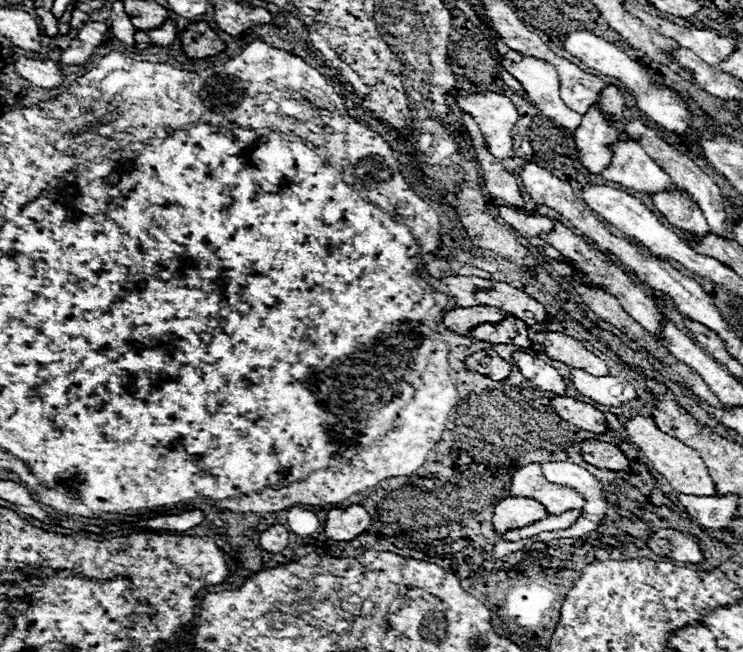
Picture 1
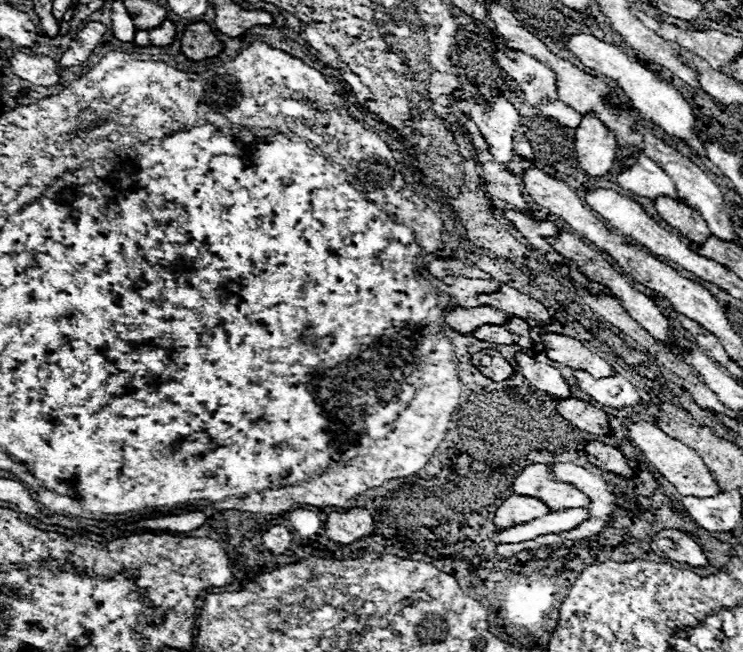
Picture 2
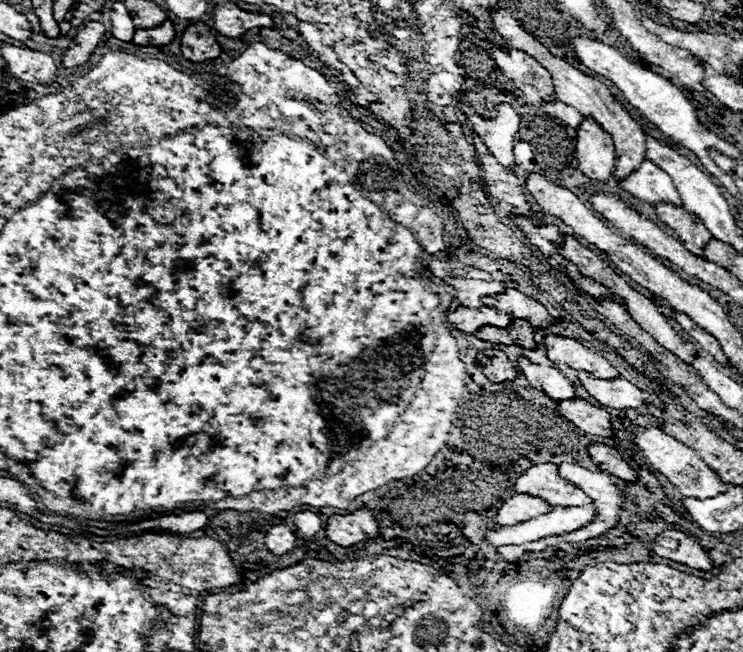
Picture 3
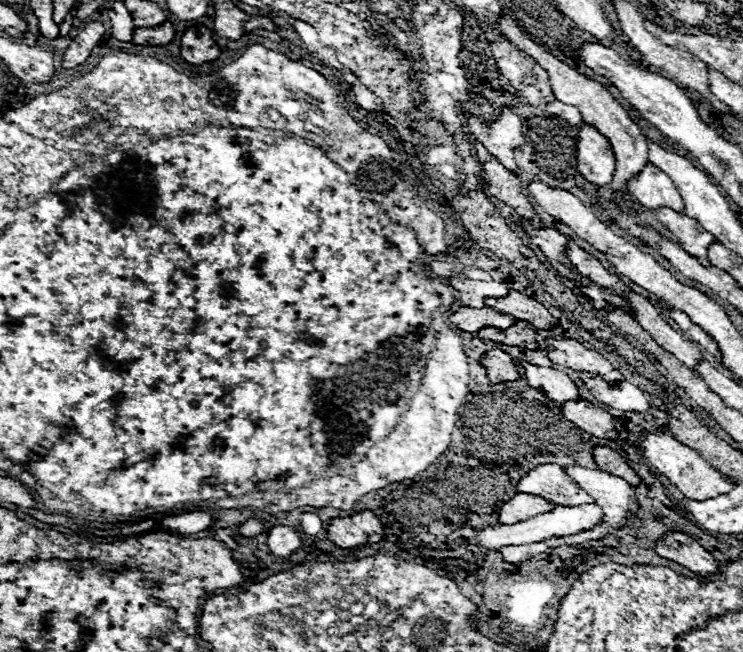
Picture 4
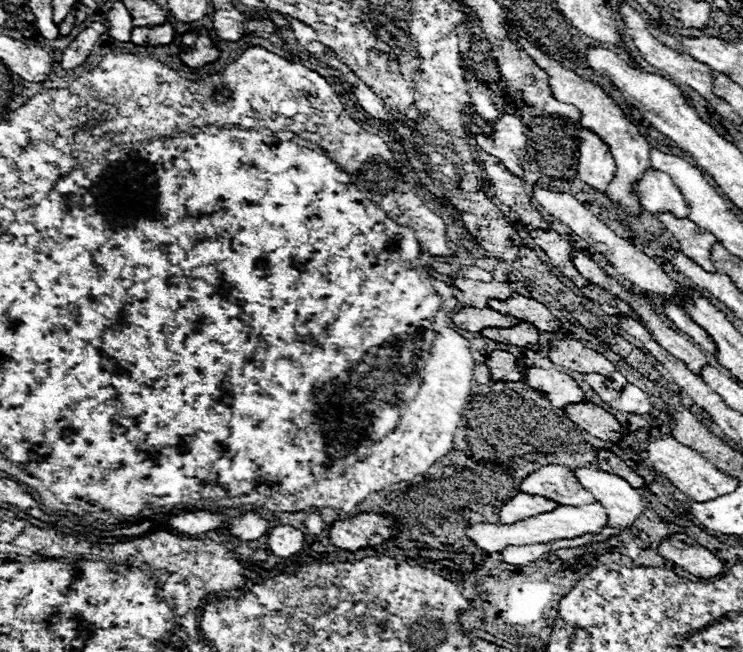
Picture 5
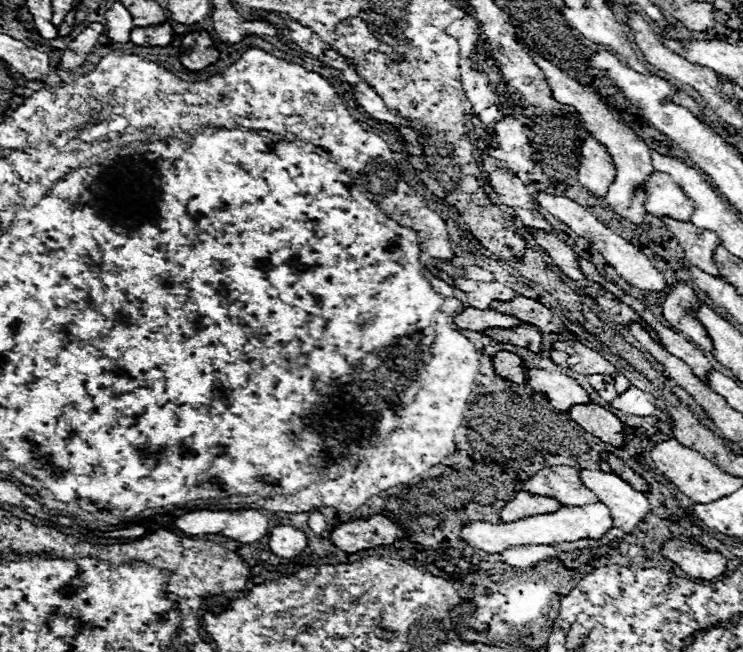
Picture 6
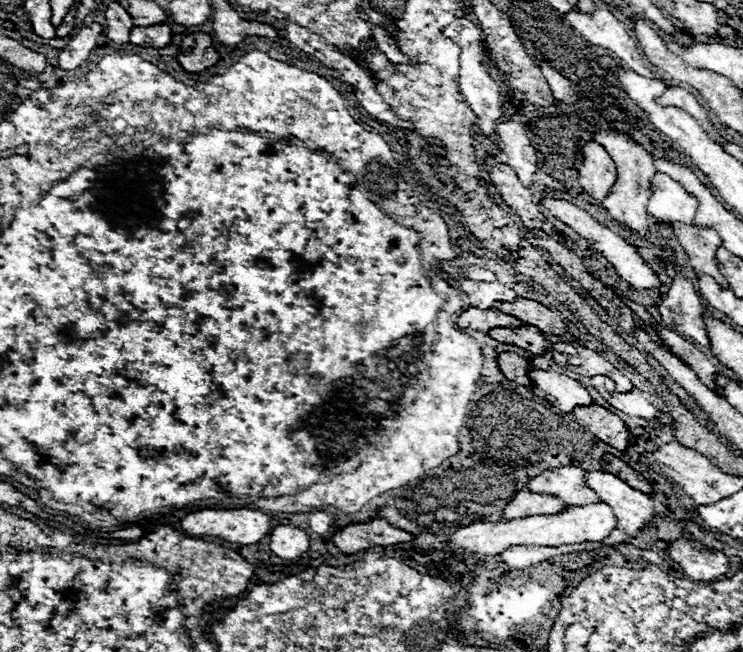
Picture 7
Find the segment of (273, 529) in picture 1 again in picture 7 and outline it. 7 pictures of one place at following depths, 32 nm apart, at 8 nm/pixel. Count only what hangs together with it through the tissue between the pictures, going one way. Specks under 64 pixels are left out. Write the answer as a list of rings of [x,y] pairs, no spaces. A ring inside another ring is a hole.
[[[276,526],[270,532],[270,548],[278,558],[300,558],[310,546],[310,538],[304,530],[294,526]]]

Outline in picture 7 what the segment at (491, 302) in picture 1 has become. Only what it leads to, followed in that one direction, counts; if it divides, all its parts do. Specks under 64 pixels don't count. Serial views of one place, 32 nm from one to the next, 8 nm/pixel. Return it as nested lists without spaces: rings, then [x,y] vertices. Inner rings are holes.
[[[518,296],[514,302],[494,302],[492,308],[500,310],[504,314],[516,316],[524,324],[536,326],[544,334],[564,334],[566,332],[566,324],[552,310],[548,310],[546,306],[542,306],[536,300]]]

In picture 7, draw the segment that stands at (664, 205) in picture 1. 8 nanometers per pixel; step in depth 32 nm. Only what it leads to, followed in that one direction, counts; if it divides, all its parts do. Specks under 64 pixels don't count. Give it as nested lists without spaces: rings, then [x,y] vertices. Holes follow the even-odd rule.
[[[668,222],[668,224],[672,226],[672,232],[682,244],[690,266],[702,274],[716,278],[718,282],[726,286],[726,280],[720,274],[718,262],[716,262],[716,248],[722,244],[720,236],[708,228],[696,228],[696,226],[680,224],[680,222]]]

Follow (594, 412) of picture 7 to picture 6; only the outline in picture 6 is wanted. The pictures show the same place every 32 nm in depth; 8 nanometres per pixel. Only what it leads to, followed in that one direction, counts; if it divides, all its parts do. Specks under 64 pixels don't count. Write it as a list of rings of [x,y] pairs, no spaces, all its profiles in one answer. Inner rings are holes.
[[[576,404],[568,410],[568,416],[582,426],[592,436],[610,442],[612,446],[624,444],[624,426],[622,422],[608,410],[598,404]]]

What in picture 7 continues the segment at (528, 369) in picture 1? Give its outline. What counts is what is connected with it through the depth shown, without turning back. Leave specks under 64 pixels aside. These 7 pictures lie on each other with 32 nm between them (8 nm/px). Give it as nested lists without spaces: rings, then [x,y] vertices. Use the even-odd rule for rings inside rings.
[[[530,370],[528,376],[532,380],[532,390],[536,394],[546,394],[542,398],[546,398],[560,412],[568,414],[574,406],[592,404],[586,388],[580,382],[568,378],[566,374],[554,370]]]

